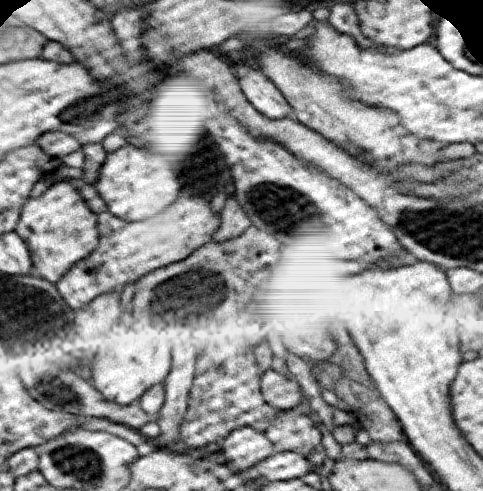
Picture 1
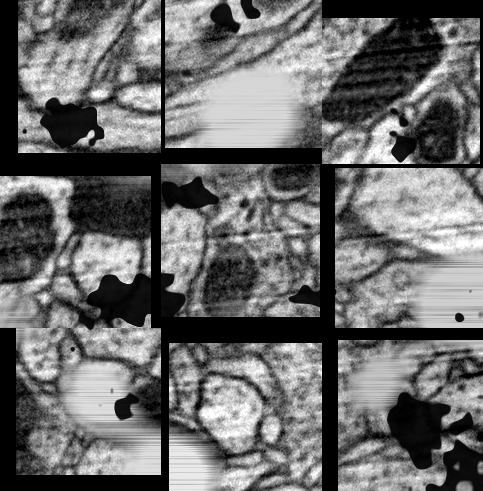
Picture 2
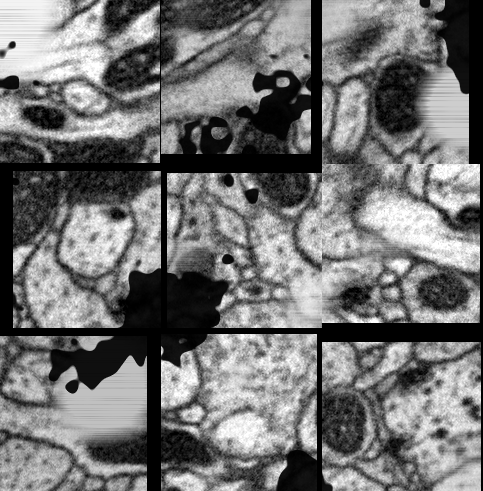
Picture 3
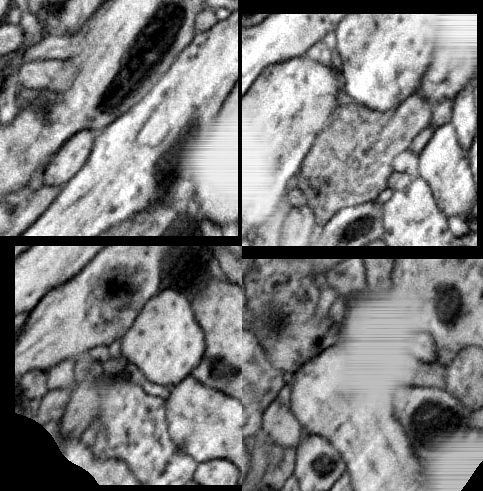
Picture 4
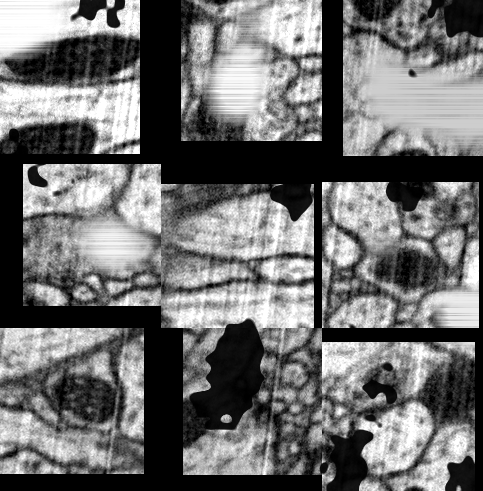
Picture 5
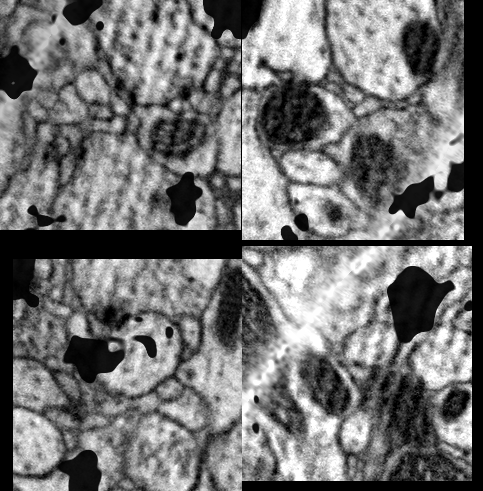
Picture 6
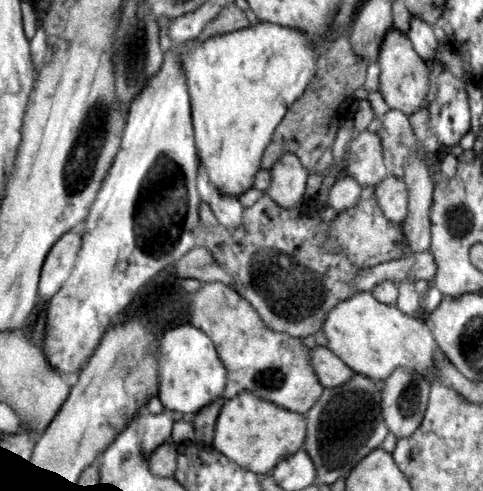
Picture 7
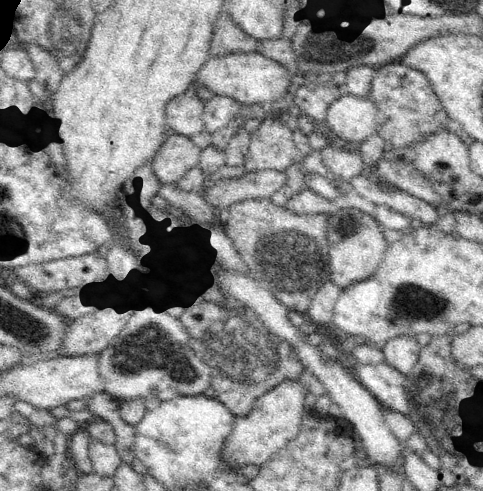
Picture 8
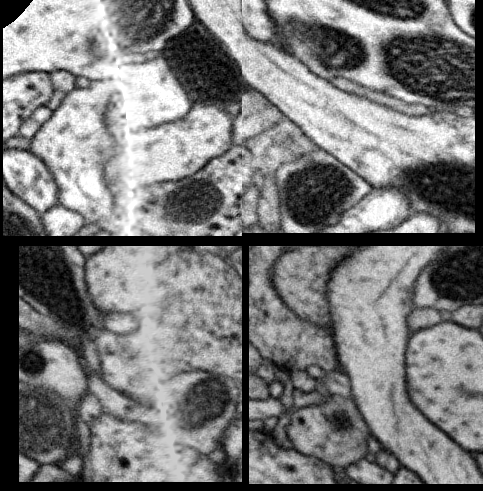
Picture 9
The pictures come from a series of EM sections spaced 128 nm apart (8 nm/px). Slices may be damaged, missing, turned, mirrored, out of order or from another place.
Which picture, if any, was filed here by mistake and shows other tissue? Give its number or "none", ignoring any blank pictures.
8

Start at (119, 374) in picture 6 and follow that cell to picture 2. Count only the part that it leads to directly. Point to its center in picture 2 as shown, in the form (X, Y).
(232, 411)

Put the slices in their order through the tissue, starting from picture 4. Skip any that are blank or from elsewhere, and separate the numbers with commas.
4, 5, 7, 1, 2, 9, 3, 6

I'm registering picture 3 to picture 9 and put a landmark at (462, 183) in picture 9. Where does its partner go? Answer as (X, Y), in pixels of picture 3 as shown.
(344, 43)

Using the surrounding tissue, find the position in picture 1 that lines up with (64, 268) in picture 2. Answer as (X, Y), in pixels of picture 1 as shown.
(108, 150)

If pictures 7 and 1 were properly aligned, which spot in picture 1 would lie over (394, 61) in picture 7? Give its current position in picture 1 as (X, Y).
(377, 481)

